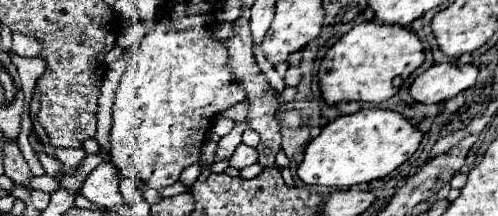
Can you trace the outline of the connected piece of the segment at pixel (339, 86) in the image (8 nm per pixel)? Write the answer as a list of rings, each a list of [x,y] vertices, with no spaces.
[[[369,21],[355,25],[325,55],[319,69],[321,95],[329,105],[341,101],[383,103],[391,99],[403,81],[425,61],[425,47],[409,27]]]

